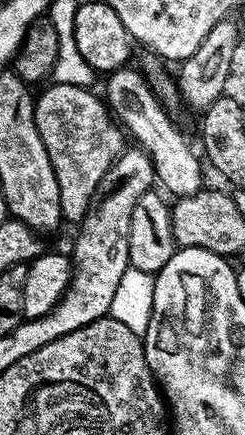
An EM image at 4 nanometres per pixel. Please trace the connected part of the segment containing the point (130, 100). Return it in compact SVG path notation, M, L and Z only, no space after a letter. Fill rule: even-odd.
M136 67L115 69L107 74L108 97L106 104L114 114L115 120L130 134L137 146L148 154L156 172L156 181L165 194L173 198L189 197L205 188L204 173L200 170L202 157L199 152L192 153L192 145L180 134L180 129L168 118L169 110L160 104L148 85L148 79Z

